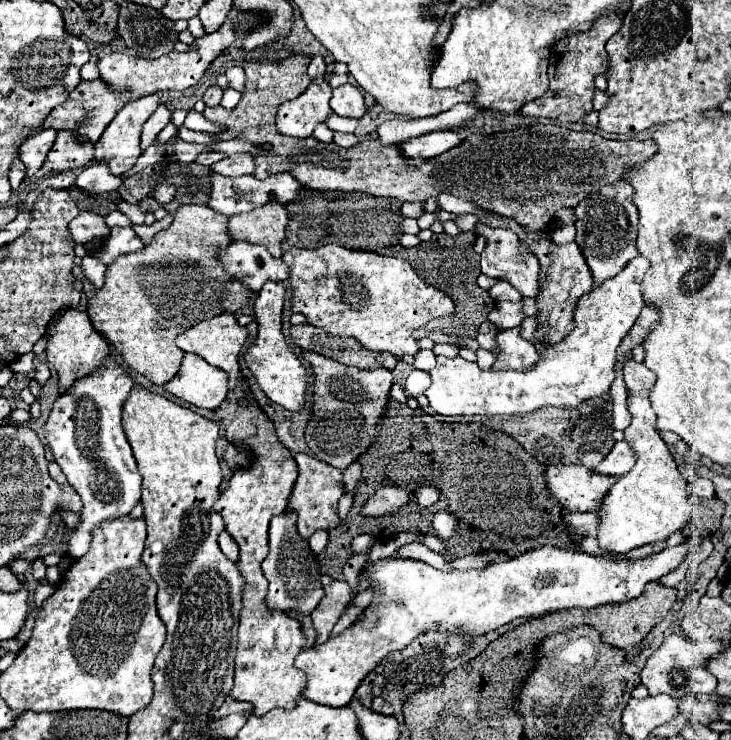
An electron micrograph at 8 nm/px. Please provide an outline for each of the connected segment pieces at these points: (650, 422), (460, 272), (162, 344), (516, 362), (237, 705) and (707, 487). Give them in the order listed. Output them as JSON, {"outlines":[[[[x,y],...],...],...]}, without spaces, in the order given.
{"outlines":[[[[632,359],[624,363],[622,375],[628,391],[628,411],[632,413],[632,423],[624,431],[624,437],[636,451],[638,459],[632,471],[620,477],[618,483],[608,491],[598,509],[602,515],[598,541],[602,549],[612,553],[628,553],[634,547],[668,539],[682,525],[686,525],[696,511],[696,503],[690,503],[688,497],[688,481],[678,471],[676,461],[672,459],[668,445],[662,441],[654,423],[654,411],[648,399],[656,383],[654,371],[650,371],[644,363],[636,363]]],[[[442,233],[442,235],[432,235],[432,239],[428,243],[422,243],[414,249],[408,249],[408,247],[402,247],[402,245],[388,249],[390,255],[408,261],[414,267],[414,271],[426,283],[430,283],[430,285],[438,287],[440,291],[444,291],[456,305],[456,313],[452,317],[436,319],[436,321],[428,323],[426,327],[418,329],[416,339],[424,339],[434,331],[440,331],[440,333],[452,335],[452,337],[476,339],[478,327],[488,319],[488,313],[494,309],[494,305],[496,305],[494,299],[490,299],[488,291],[480,289],[478,283],[476,283],[476,279],[480,275],[480,255],[474,253],[474,249],[472,249],[474,239],[476,239],[474,233],[460,233],[456,237]]],[[[276,201],[258,207],[248,215],[234,215],[229,218],[229,223],[226,215],[206,205],[182,205],[176,211],[172,225],[160,231],[150,247],[122,255],[108,265],[106,285],[98,293],[92,293],[90,281],[82,275],[82,269],[74,265],[72,275],[84,285],[84,293],[88,295],[88,315],[94,329],[118,349],[130,369],[144,375],[154,385],[168,383],[178,373],[184,355],[174,339],[198,321],[240,311],[254,295],[222,267],[218,251],[226,249],[234,239],[244,239],[264,245],[272,253],[276,229],[276,235],[280,237],[278,215],[282,215],[280,219],[284,219],[288,227],[286,209]]],[[[520,327],[500,331],[496,341],[500,345],[500,351],[496,353],[498,361],[494,363],[492,369],[524,371],[526,367],[530,367],[530,365],[534,365],[538,361],[538,353],[536,353],[534,345],[528,343],[526,339],[522,339]]],[[[230,695],[224,699],[224,703],[220,705],[220,709],[214,711],[214,719],[222,719],[224,715],[232,715],[232,713],[244,713],[244,711],[252,711],[250,703],[242,703],[242,701],[234,701]]],[[[699,477],[696,481],[693,482],[692,490],[693,493],[700,498],[713,498],[713,485],[711,484],[711,481],[707,478]]]]}

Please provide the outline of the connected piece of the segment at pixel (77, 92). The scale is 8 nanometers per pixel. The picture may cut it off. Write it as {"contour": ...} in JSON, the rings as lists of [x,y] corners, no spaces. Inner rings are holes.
{"contour":[[[82,81],[68,97],[68,101],[60,107],[56,107],[48,119],[44,119],[42,127],[44,129],[68,129],[68,131],[76,131],[80,135],[88,135],[92,143],[96,143],[100,139],[100,135],[104,133],[104,129],[108,127],[108,123],[114,119],[114,115],[128,103],[130,93],[122,91],[122,93],[114,93],[104,81]]]}

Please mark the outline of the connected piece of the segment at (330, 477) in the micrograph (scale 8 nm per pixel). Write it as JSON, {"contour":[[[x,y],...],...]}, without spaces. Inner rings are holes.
{"contour":[[[296,453],[296,463],[300,469],[300,475],[298,475],[298,481],[294,485],[288,509],[290,509],[290,513],[296,515],[298,535],[308,541],[314,535],[314,531],[318,531],[318,529],[332,531],[334,527],[340,525],[338,501],[344,495],[344,479],[336,467],[330,467],[328,463],[318,461],[306,453]]]}

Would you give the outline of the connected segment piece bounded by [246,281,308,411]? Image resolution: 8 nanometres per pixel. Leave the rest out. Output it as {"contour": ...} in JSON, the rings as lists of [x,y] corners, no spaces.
{"contour":[[[270,281],[258,293],[254,303],[256,321],[258,321],[258,337],[254,347],[246,351],[246,363],[254,373],[262,391],[278,405],[288,411],[302,411],[306,405],[306,389],[308,389],[308,371],[302,365],[300,357],[292,351],[282,335],[282,307],[286,299],[286,285],[284,281]]]}

